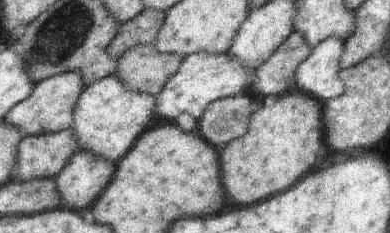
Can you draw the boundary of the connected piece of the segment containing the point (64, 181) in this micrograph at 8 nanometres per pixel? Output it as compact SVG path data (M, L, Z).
M79 149L77 153L70 158L67 166L55 177L56 186L66 201L69 209L81 209L87 207L93 197L97 199L99 193L103 193L103 189L109 185L111 177L115 173L115 165L111 161L102 158L101 156L94 157L89 150Z

